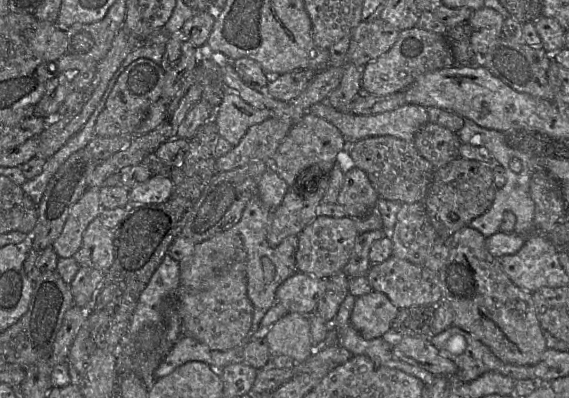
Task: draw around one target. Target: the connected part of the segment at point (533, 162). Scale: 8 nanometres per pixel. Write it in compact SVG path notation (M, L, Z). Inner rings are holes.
M465 119L464 126L456 134L462 144L469 143L487 148L493 155L495 162L505 171L505 183L501 188L498 188L492 205L483 215L473 219L469 226L481 232L485 237L489 237L500 232L504 214L510 212L516 217L513 230L515 234L535 234L537 232L536 206L530 192L530 181L535 172L544 170L535 158L536 155L529 155L514 149L508 145L504 132L481 127L470 119Z

